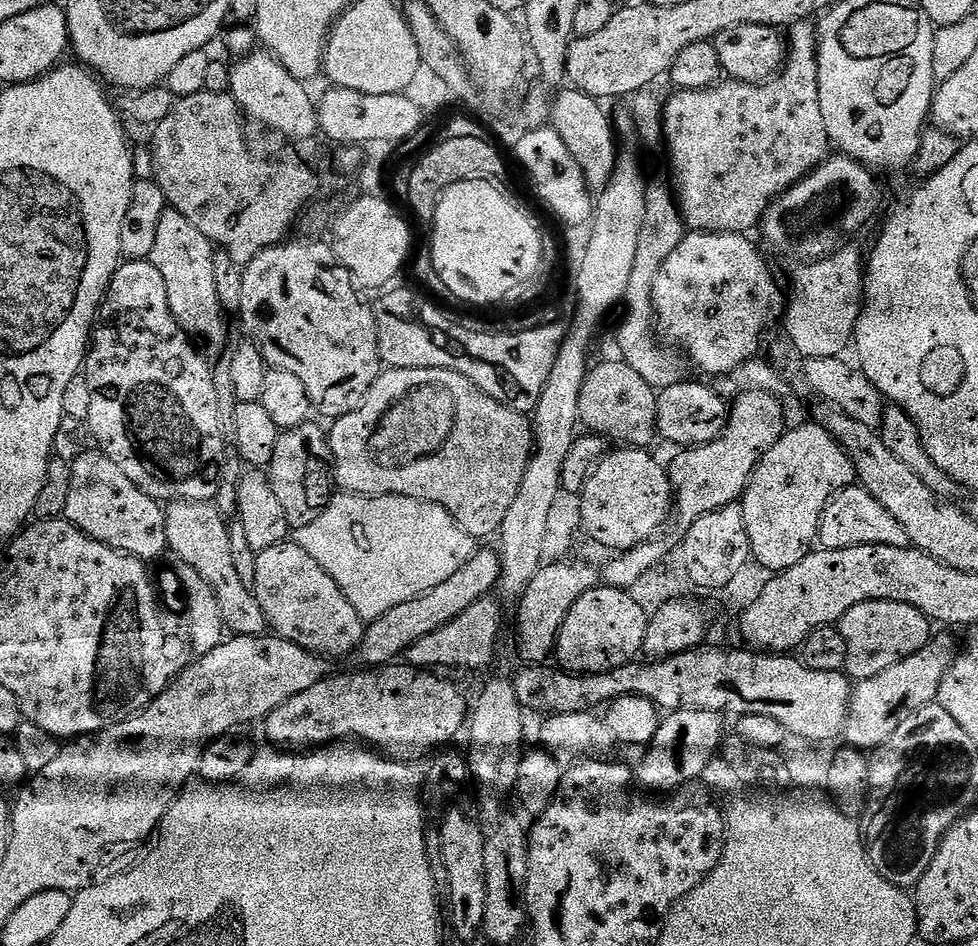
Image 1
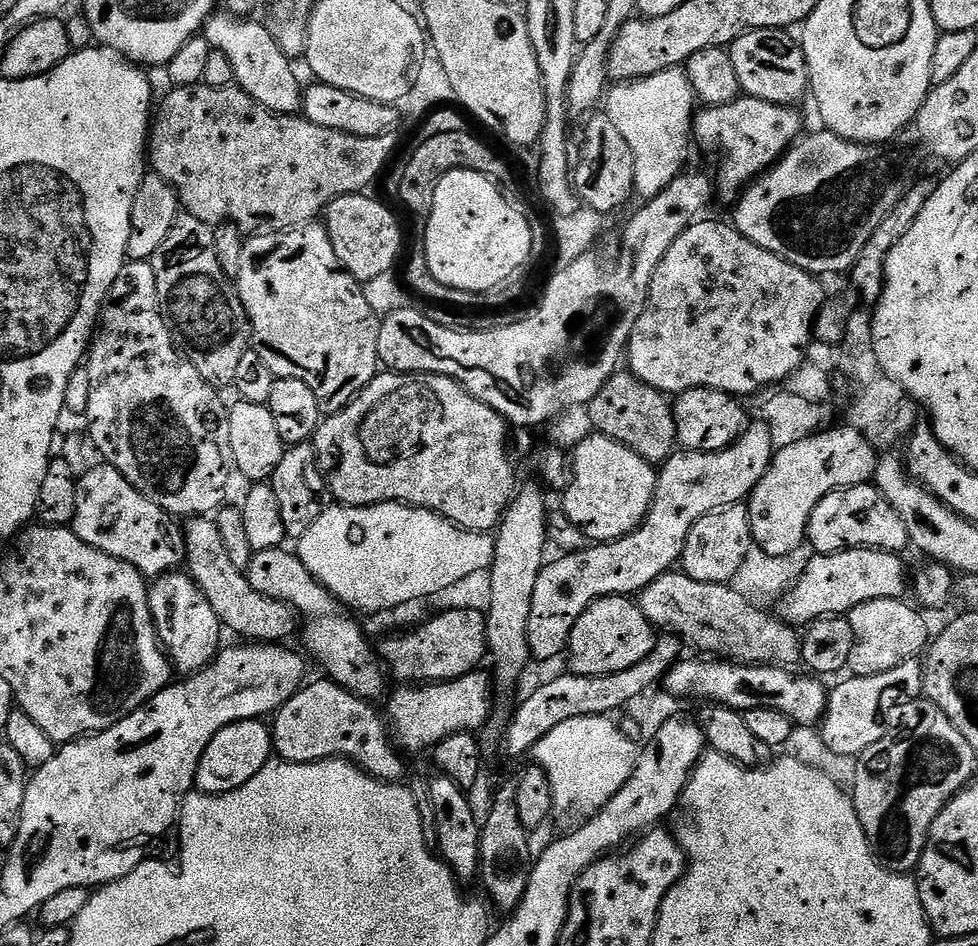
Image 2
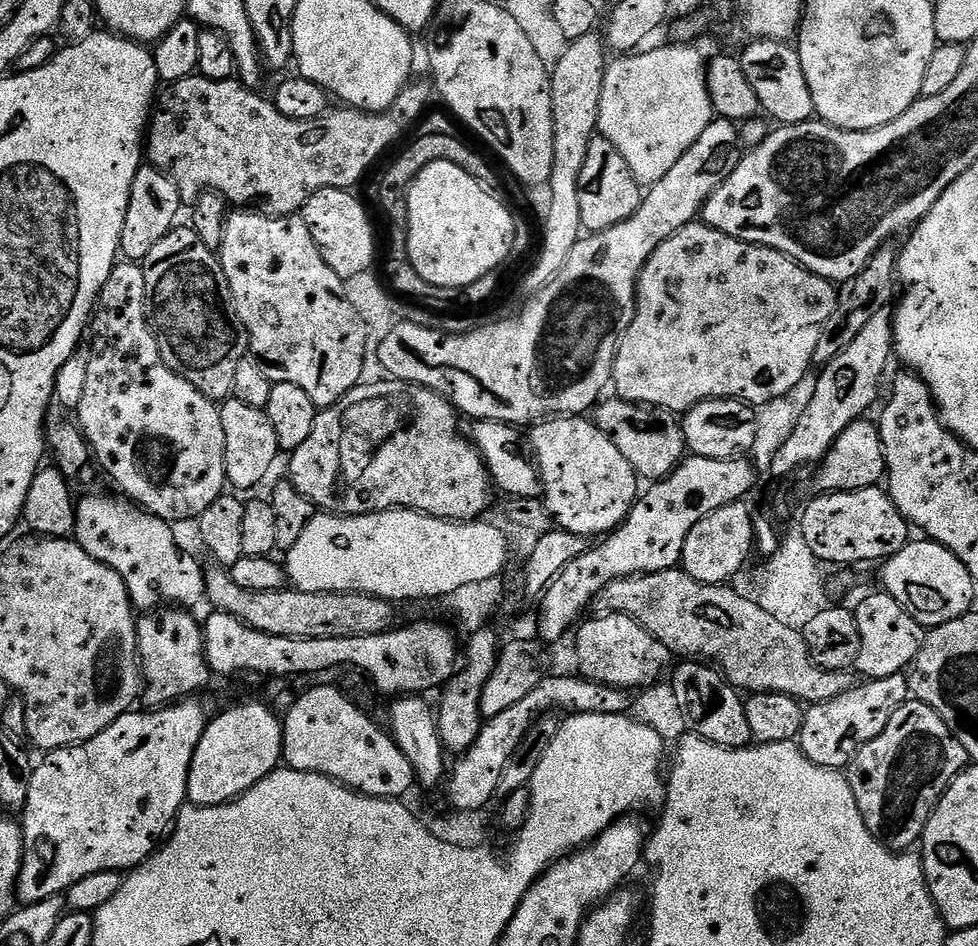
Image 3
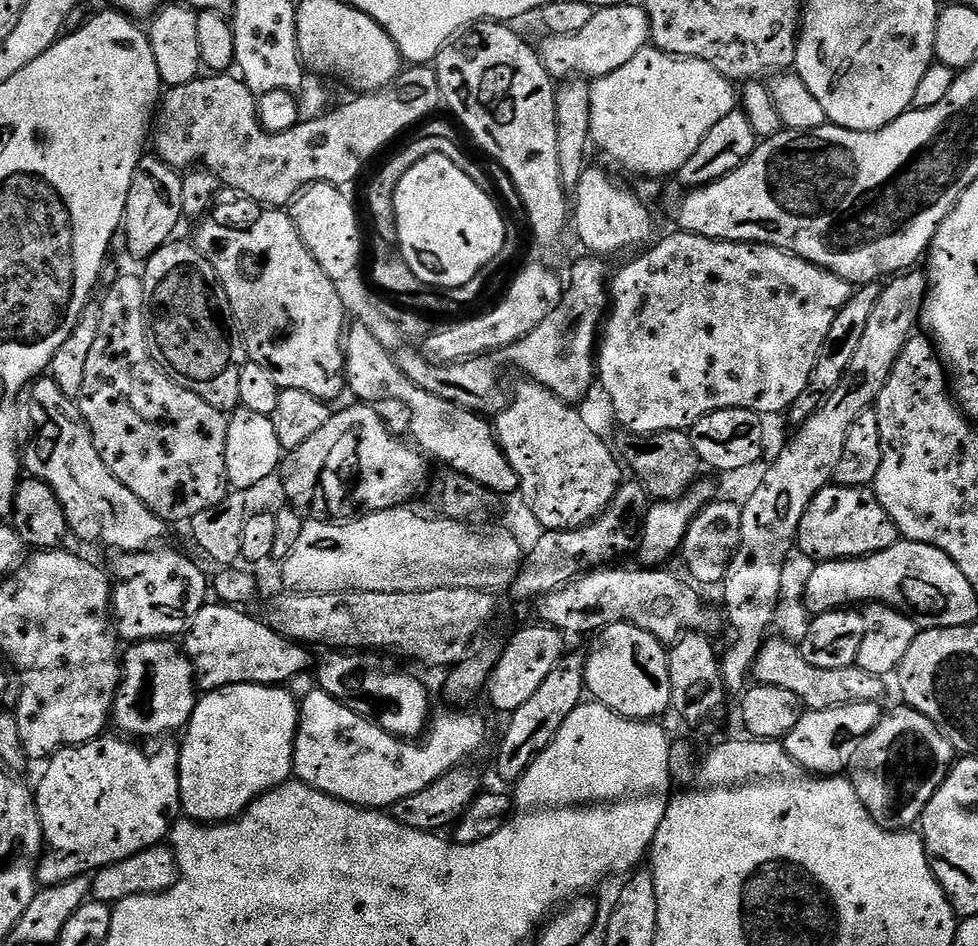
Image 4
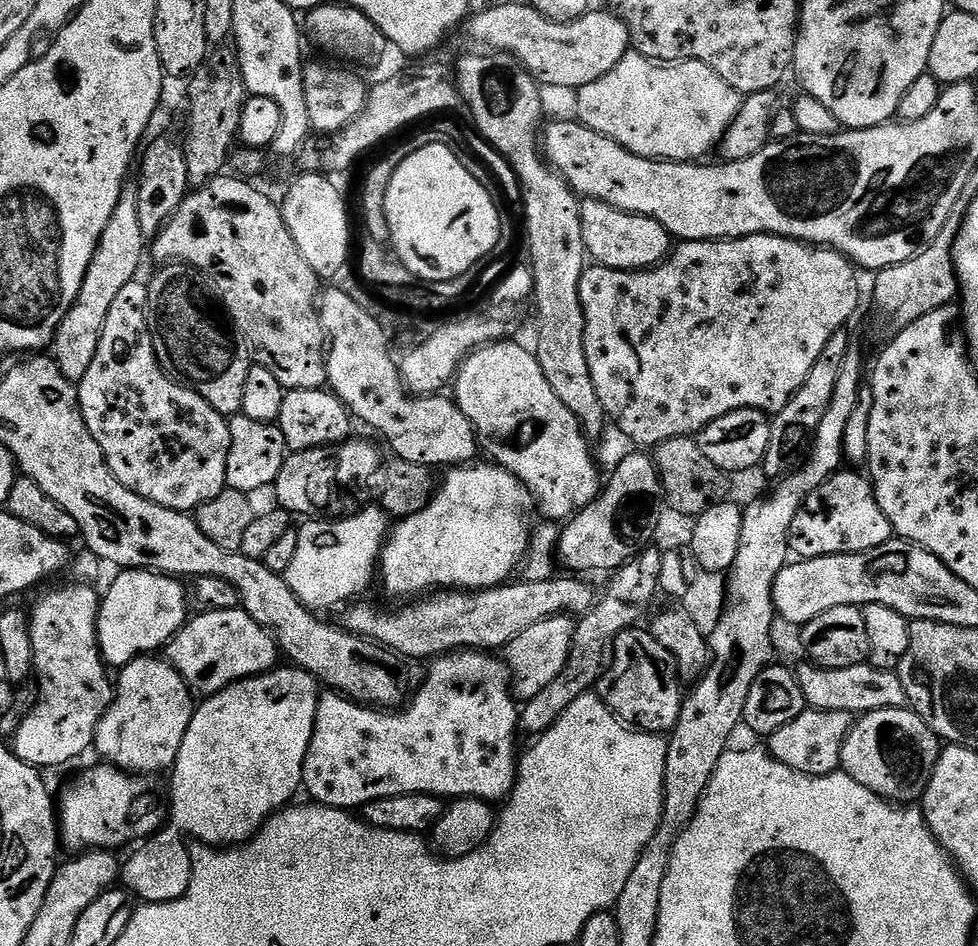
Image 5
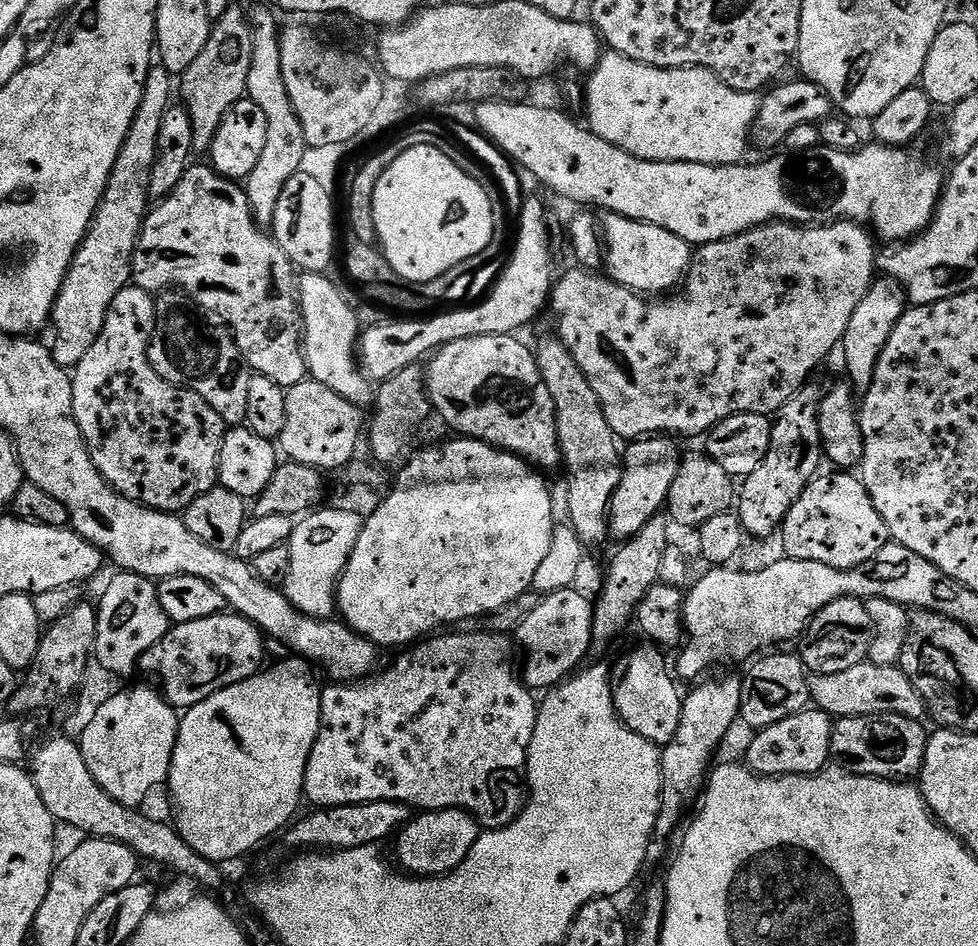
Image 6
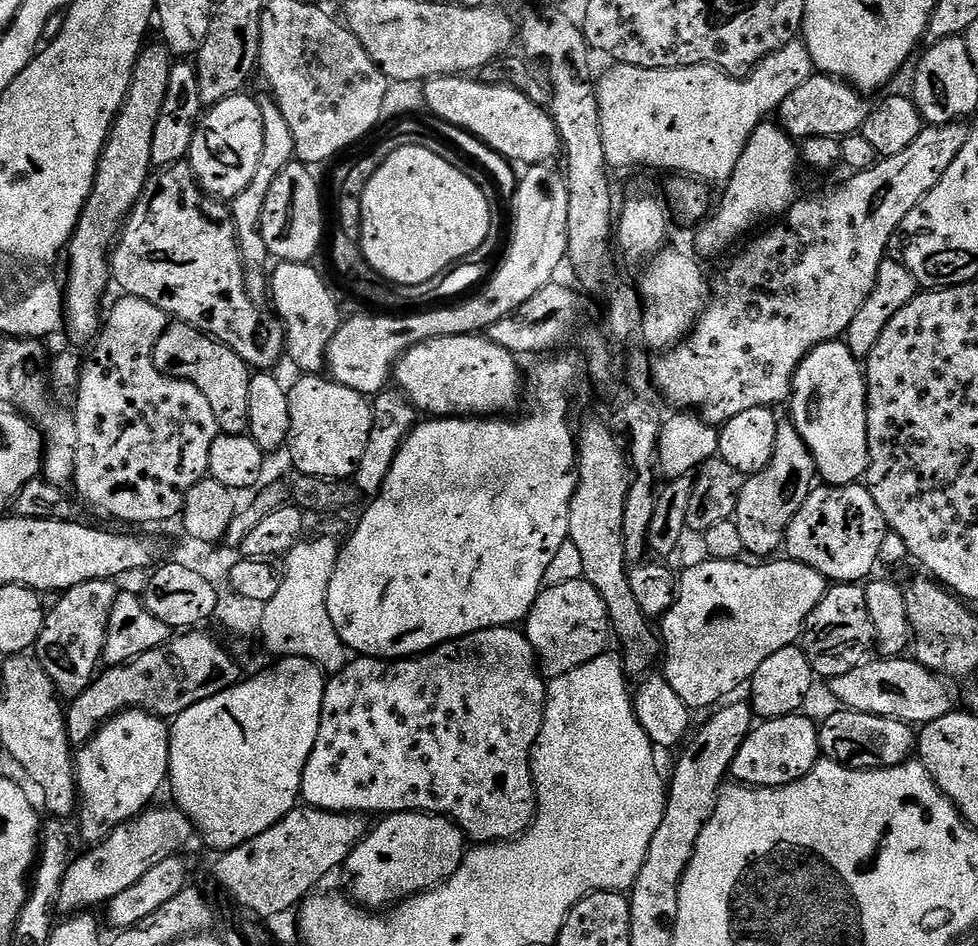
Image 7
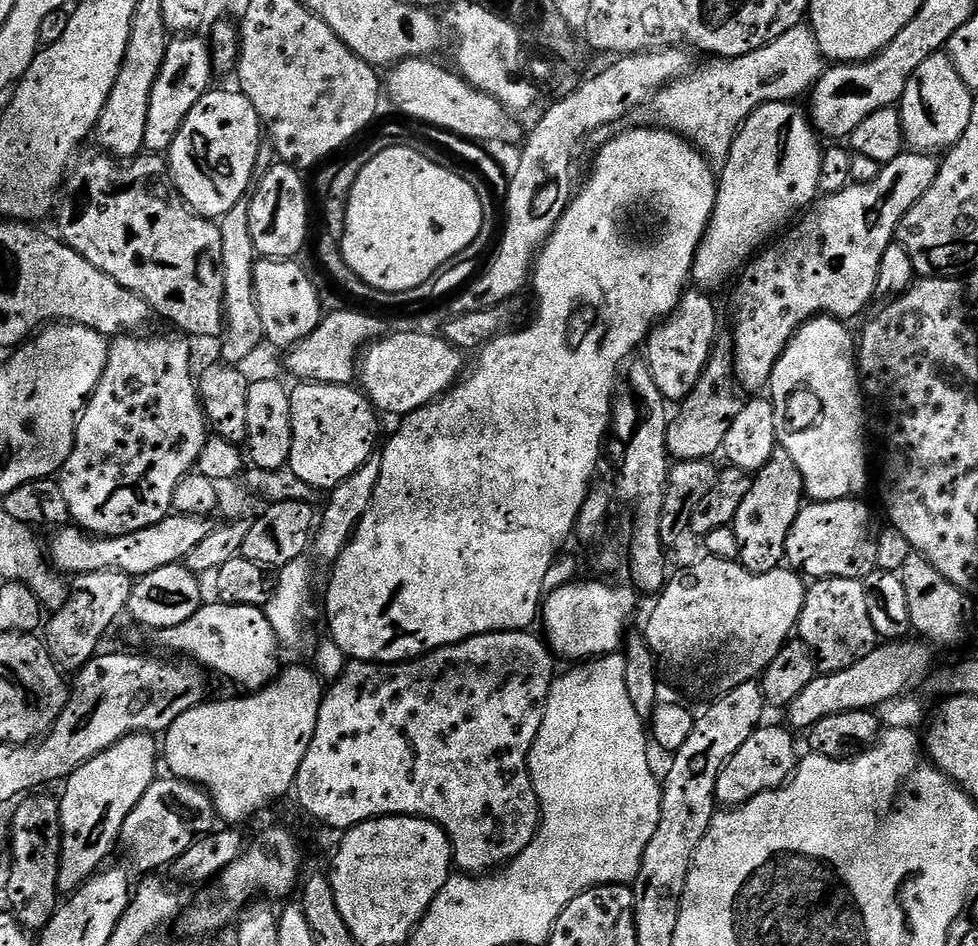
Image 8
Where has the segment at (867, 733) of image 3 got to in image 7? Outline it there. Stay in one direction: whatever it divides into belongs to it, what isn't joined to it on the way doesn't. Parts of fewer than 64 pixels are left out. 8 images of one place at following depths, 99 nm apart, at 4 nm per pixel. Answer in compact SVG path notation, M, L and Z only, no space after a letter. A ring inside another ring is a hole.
M805 714L783 716L757 723L734 754L730 776L737 784L753 788L781 788L801 780L820 763L820 730L817 721Z

